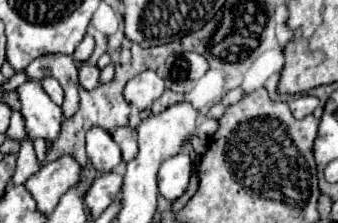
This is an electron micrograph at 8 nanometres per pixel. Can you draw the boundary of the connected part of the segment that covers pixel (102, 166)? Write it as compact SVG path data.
M92 126L86 134L86 152L90 162L100 172L112 172L120 162L120 146L116 144L112 132L104 130L102 126Z

